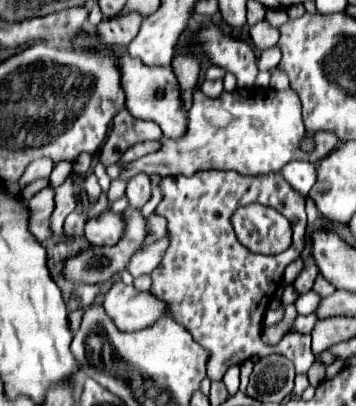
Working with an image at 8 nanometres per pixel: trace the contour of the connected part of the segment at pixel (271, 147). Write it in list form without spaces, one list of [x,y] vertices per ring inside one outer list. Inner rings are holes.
[[[250,87],[234,89],[222,93],[216,99],[216,105],[234,115],[234,119],[218,127],[206,117],[206,109],[212,107],[212,99],[206,97],[200,89],[192,95],[192,107],[188,111],[188,131],[180,139],[164,139],[162,149],[148,153],[132,163],[128,163],[120,179],[128,183],[132,177],[144,173],[148,177],[166,177],[166,175],[192,175],[202,169],[232,169],[242,175],[260,175],[270,171],[280,171],[286,163],[300,159],[308,163],[320,163],[336,145],[338,137],[328,131],[314,133],[314,149],[302,151],[300,143],[306,137],[306,127],[302,121],[300,97],[294,89],[276,91],[272,87]]]

